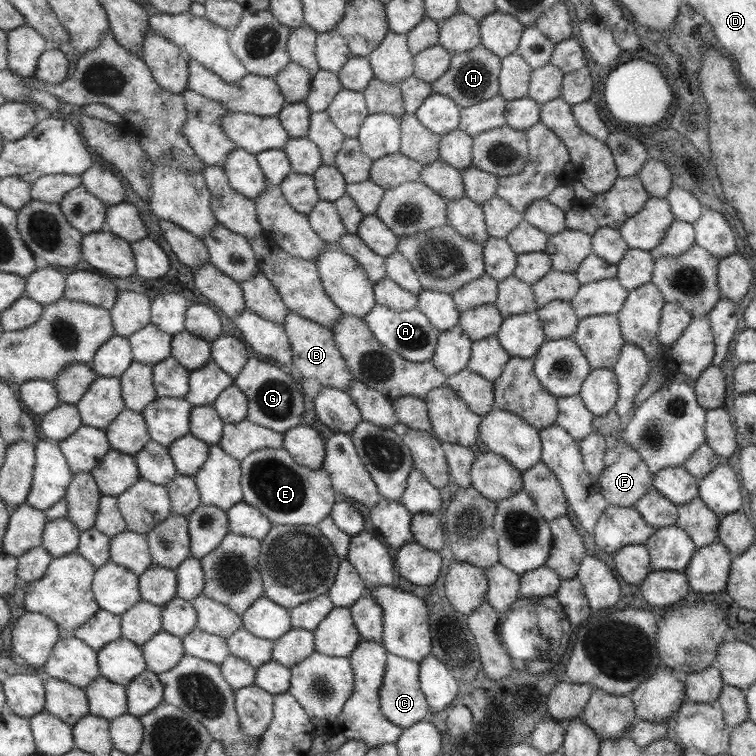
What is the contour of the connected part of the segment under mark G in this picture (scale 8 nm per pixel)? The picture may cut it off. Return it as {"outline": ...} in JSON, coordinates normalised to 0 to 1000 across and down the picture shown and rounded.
{"outline":[[[344,471],[333,472],[321,485],[310,508],[328,525],[328,554],[332,558],[377,574],[385,565],[394,565],[398,548],[403,545],[403,526],[393,513],[390,500],[377,491],[376,484]]]}

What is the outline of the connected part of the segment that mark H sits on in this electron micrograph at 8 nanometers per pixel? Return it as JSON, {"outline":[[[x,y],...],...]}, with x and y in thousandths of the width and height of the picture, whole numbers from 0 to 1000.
{"outline":[[[639,57],[631,63],[602,71],[595,87],[581,106],[571,110],[575,123],[597,128],[607,140],[622,142],[642,135],[661,124],[661,95],[664,77],[647,66]]]}

